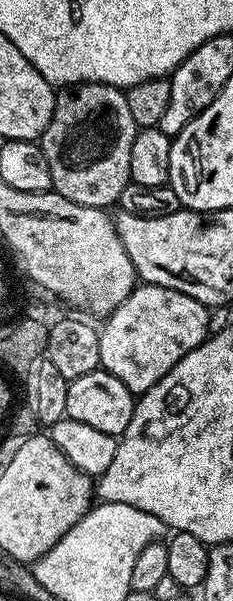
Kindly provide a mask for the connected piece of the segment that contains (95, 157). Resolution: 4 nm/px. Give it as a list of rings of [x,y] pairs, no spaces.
[[[102,83],[61,87],[50,125],[38,141],[49,167],[51,189],[82,206],[106,210],[117,205],[122,190],[131,183],[130,158],[138,132],[123,89]]]

